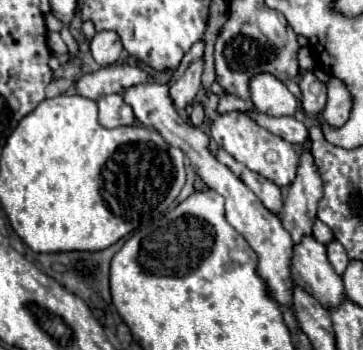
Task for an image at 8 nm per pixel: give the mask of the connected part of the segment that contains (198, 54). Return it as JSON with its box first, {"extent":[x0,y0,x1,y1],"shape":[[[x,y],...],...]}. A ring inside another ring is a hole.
{"extent":[124,40,292,306],"shape":[[[202,40],[190,48],[190,52],[184,56],[184,60],[180,62],[180,66],[172,72],[172,78],[168,84],[138,84],[138,86],[132,86],[124,92],[124,100],[132,106],[134,110],[134,116],[144,124],[144,126],[152,126],[154,130],[158,130],[162,134],[162,138],[180,148],[186,158],[192,162],[192,166],[196,166],[196,174],[200,176],[200,180],[216,190],[218,194],[222,194],[226,198],[226,220],[230,226],[236,228],[236,232],[240,236],[246,238],[246,242],[252,246],[252,250],[256,252],[258,256],[258,274],[262,278],[266,278],[266,284],[268,284],[268,290],[270,290],[270,296],[278,302],[278,304],[284,304],[284,306],[290,306],[292,304],[292,280],[290,280],[290,258],[292,258],[292,238],[288,236],[288,232],[284,230],[282,222],[280,222],[280,216],[270,212],[262,202],[260,198],[224,164],[220,164],[216,160],[216,156],[210,152],[208,144],[210,144],[210,136],[206,132],[202,132],[200,128],[184,122],[180,118],[180,114],[176,112],[170,96],[168,96],[168,86],[172,82],[176,82],[184,70],[188,68],[190,62],[202,58],[202,52],[204,52],[204,44]]]}

